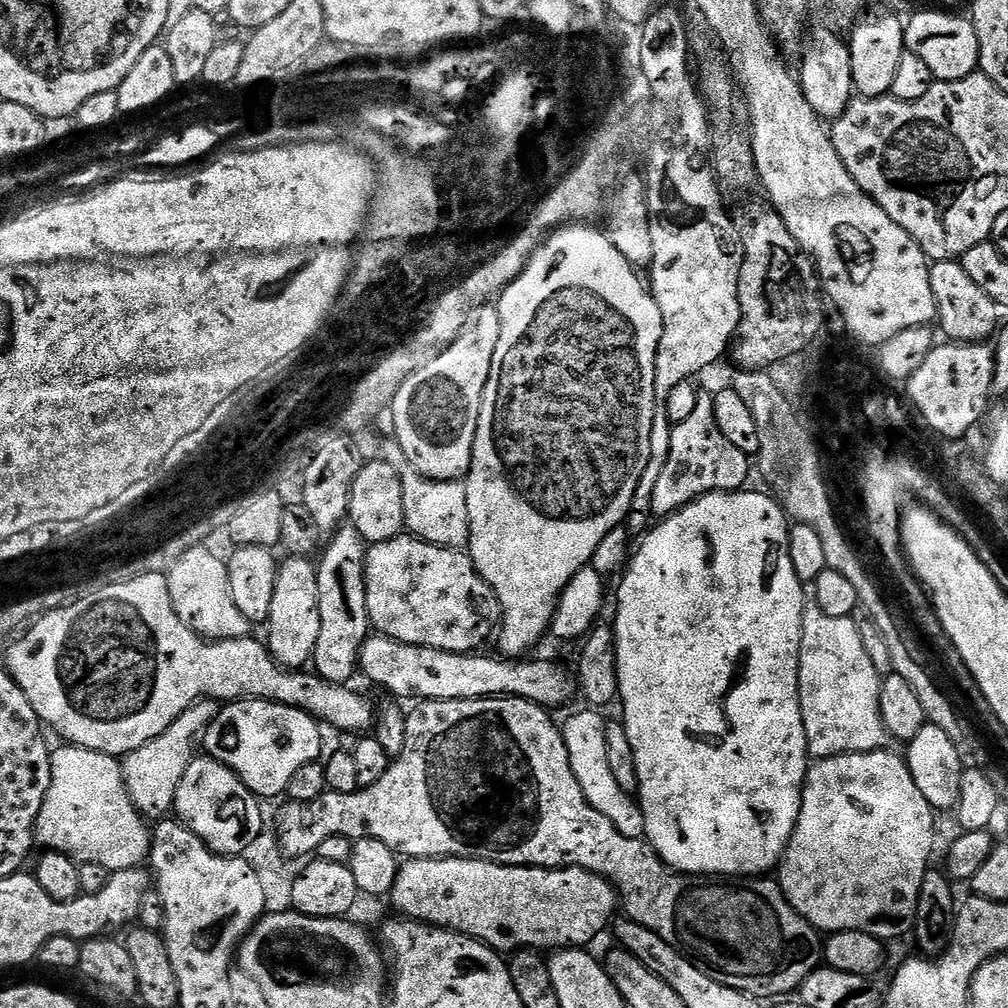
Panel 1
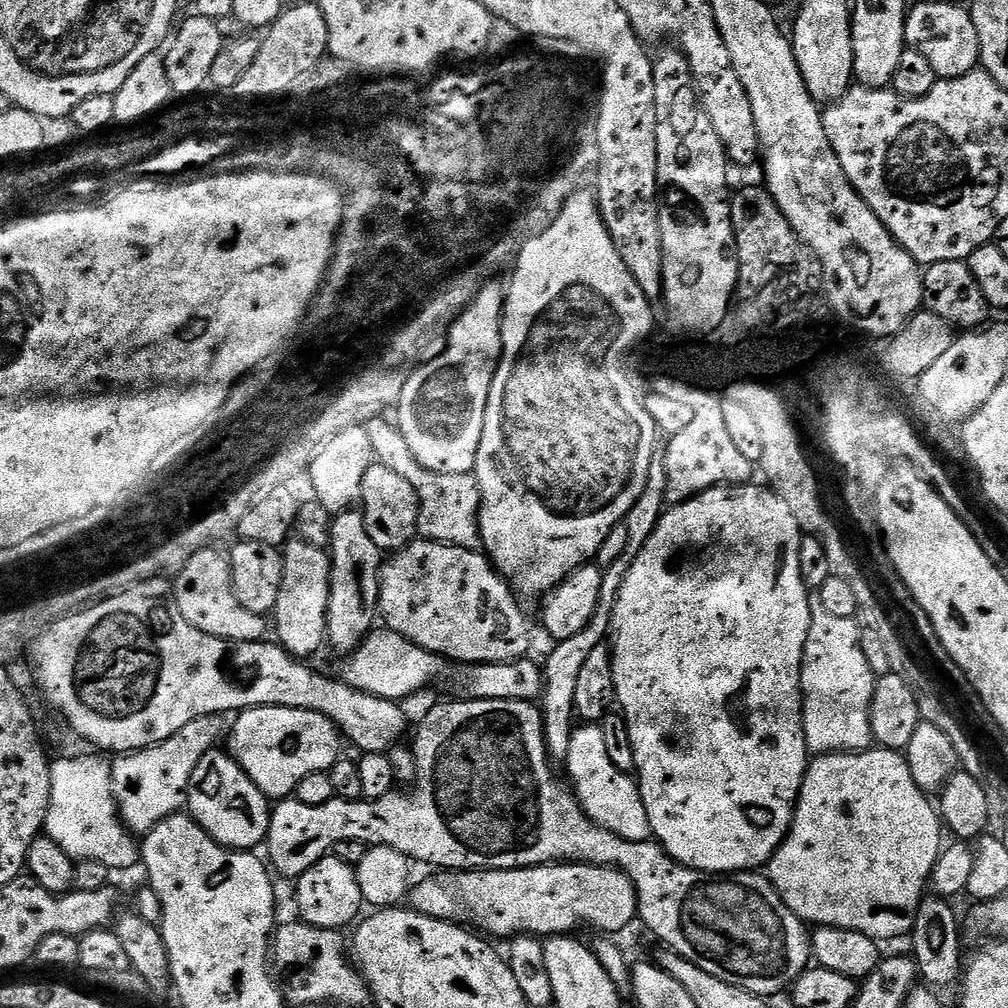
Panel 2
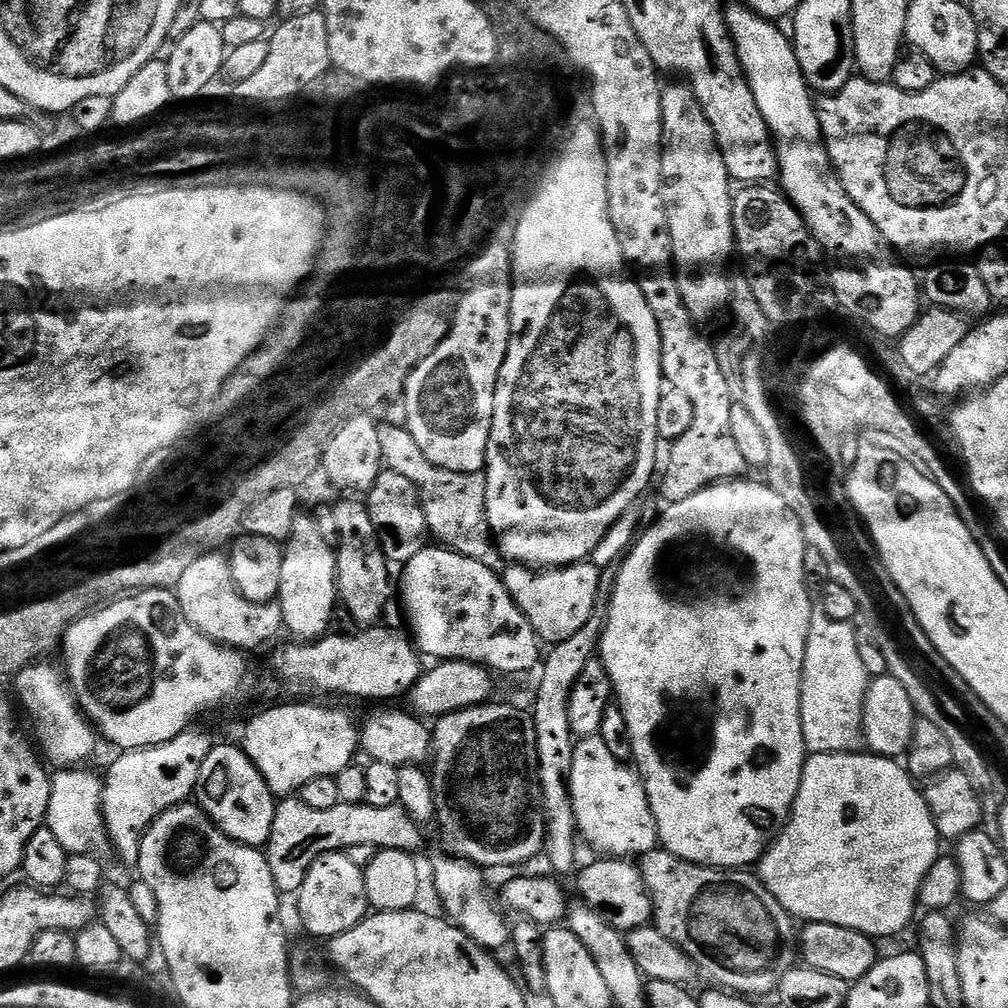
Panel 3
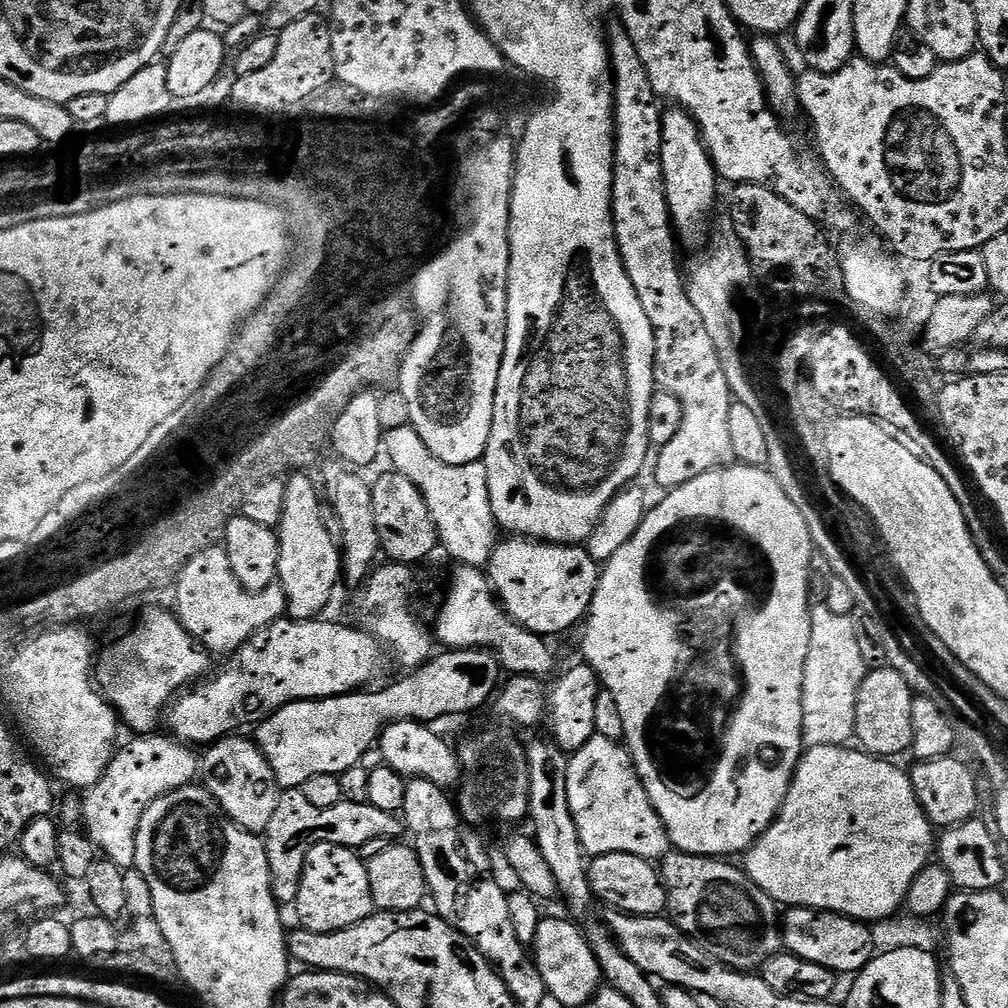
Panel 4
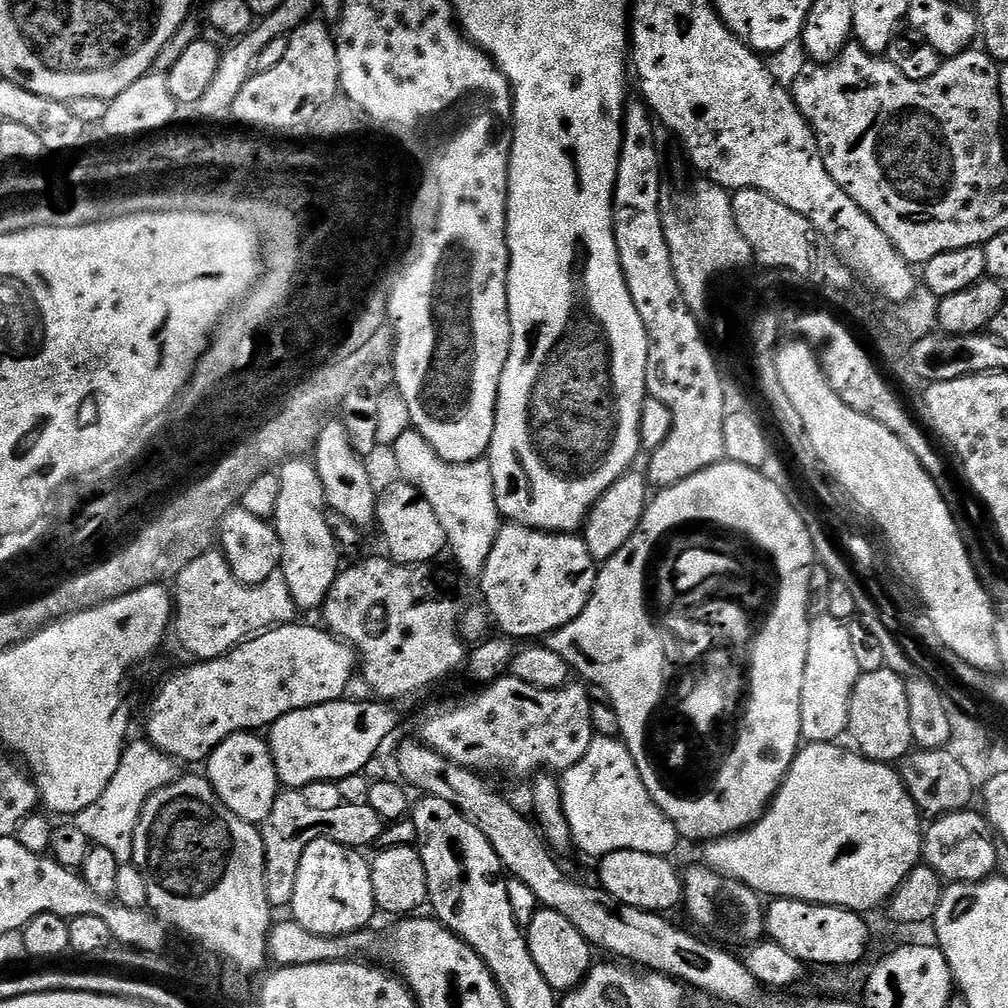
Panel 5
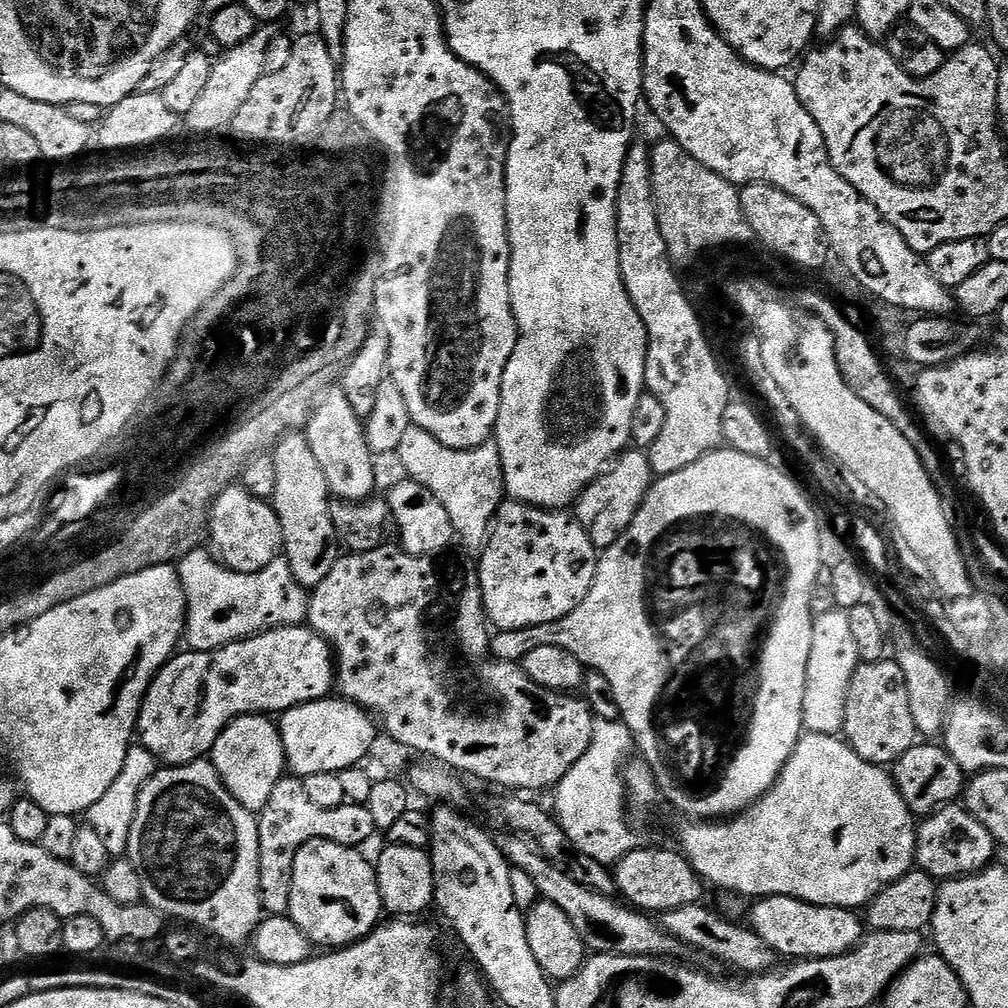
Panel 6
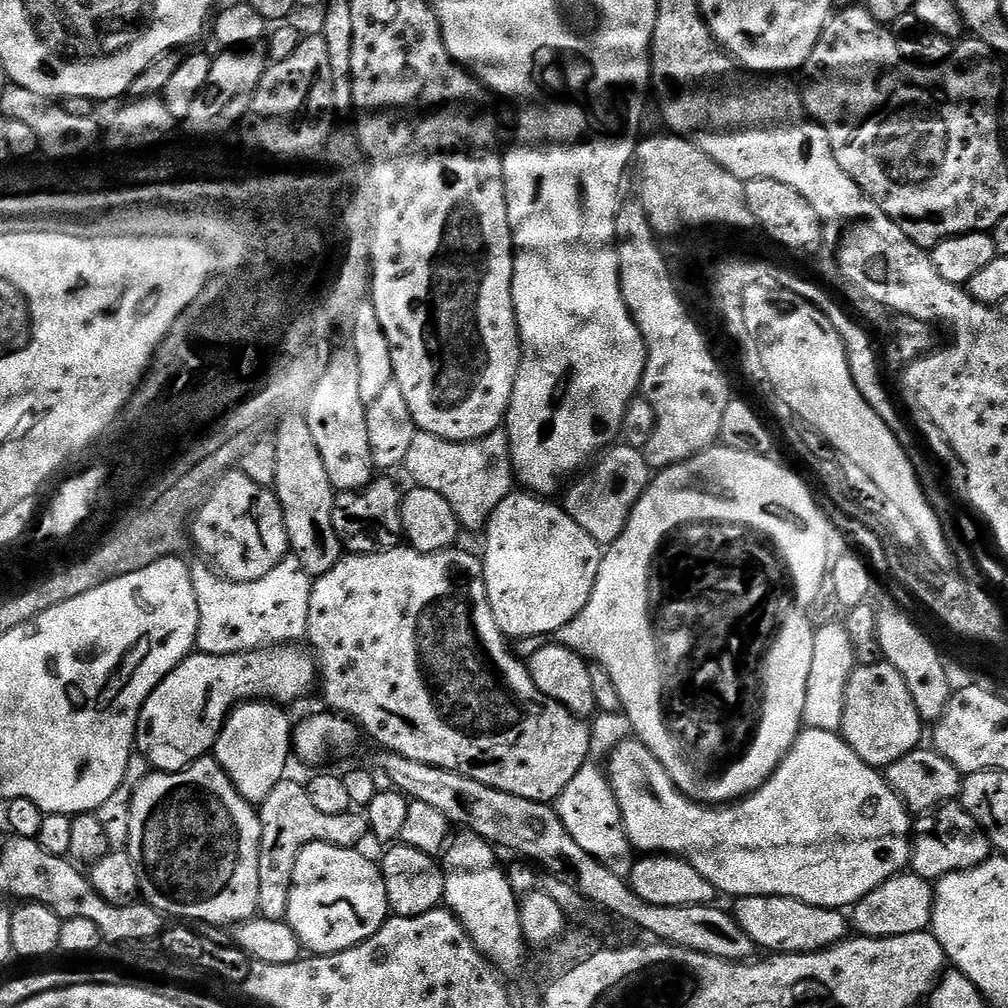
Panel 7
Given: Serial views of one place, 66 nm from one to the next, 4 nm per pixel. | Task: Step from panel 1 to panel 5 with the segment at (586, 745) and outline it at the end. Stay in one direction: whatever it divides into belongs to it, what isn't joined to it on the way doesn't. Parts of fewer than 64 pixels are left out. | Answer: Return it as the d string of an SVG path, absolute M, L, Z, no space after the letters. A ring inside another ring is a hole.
M597 735L590 742L590 750L582 754L574 766L570 766L559 777L561 800L564 807L566 822L569 823L569 832L572 835L571 843L588 856L603 858L628 850L654 856L671 857L672 851L682 844L682 837L676 822L671 820L665 812L661 812L657 804L652 803L646 786L640 780L638 766L634 754L630 754L628 745L616 736Z

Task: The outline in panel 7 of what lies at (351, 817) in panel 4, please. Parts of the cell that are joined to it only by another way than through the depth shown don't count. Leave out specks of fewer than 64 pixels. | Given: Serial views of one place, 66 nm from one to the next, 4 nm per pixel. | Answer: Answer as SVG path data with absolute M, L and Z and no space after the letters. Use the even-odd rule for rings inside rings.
M285 778L266 794L266 798L258 805L260 818L260 857L258 858L258 912L259 915L271 920L284 920L286 917L286 902L290 896L292 885L292 867L301 848L308 844L333 844L343 848L356 848L363 842L364 836L369 835L368 817L356 810L349 810L342 814L322 814L322 810L314 807L310 802L310 794L303 783Z

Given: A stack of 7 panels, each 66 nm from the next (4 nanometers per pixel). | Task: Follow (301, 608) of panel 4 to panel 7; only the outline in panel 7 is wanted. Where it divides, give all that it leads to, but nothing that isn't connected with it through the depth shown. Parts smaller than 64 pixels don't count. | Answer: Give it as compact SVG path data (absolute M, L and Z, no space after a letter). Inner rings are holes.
M288 414L279 421L279 424L280 429L277 430L276 437L274 437L276 457L278 458L278 474L276 475L274 491L277 500L280 502L280 509L286 522L286 534L288 535L288 546L291 555L302 569L304 575L315 578L326 574L326 570L333 568L342 555L338 534L335 533L334 525L331 521L334 491L330 484L330 479L326 476L322 457L320 457L318 448L314 444L305 417L300 414L298 416L289 416Z

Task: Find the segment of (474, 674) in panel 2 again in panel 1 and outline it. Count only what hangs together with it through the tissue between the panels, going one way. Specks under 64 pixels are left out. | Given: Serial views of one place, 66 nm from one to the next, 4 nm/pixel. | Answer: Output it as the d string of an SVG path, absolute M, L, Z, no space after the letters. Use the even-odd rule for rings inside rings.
M372 634L360 651L359 671L369 676L380 688L385 688L392 696L401 696L411 702L426 700L494 700L505 696L522 698L549 710L557 710L572 695L577 695L578 684L560 664L552 660L528 660L532 658L501 658L496 656L480 656L484 654L465 654L434 650L426 646L414 646L406 642L391 640L389 636Z

